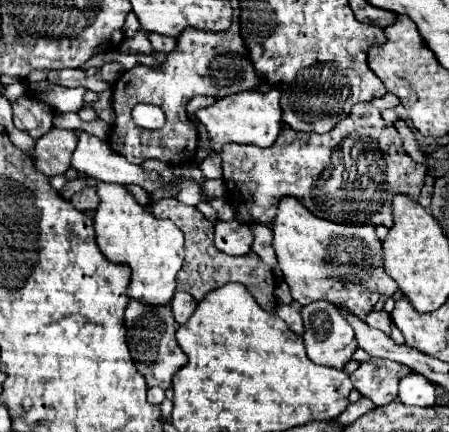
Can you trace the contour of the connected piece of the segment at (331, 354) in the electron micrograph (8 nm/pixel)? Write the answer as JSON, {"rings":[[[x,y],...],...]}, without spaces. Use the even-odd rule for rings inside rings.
{"rings":[[[312,302],[302,308],[302,320],[304,320],[304,336],[302,336],[304,346],[308,352],[308,358],[314,364],[322,364],[330,368],[344,368],[352,360],[352,354],[358,348],[354,330],[348,324],[348,320],[338,312],[336,306],[328,302]],[[352,342],[354,342],[354,348],[350,348]]]}

